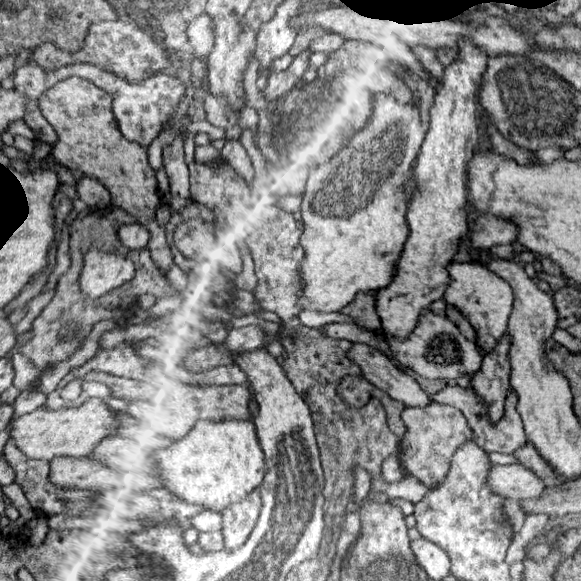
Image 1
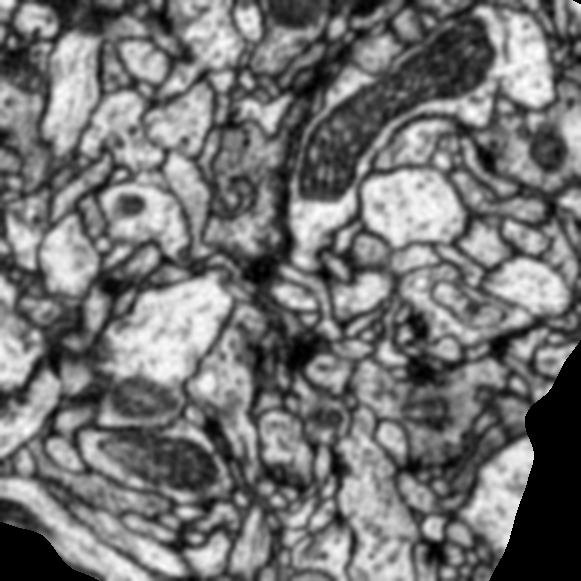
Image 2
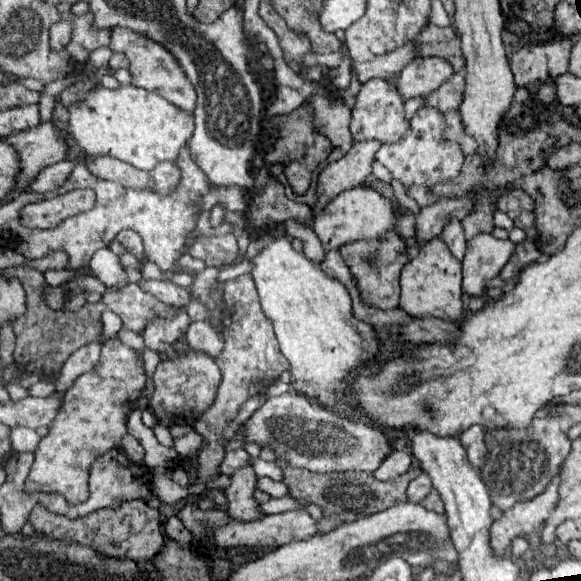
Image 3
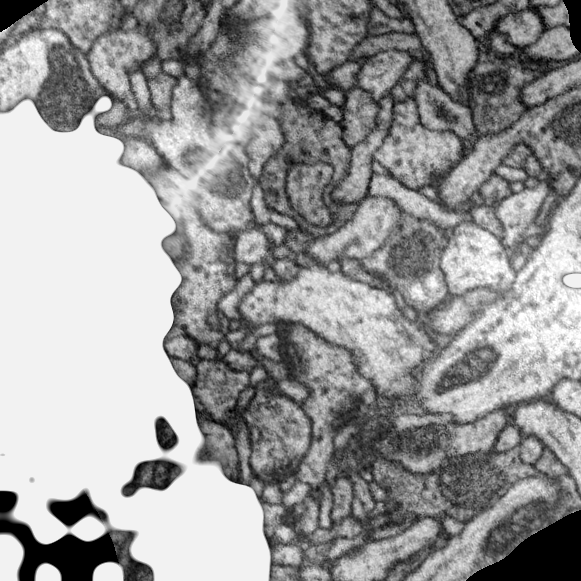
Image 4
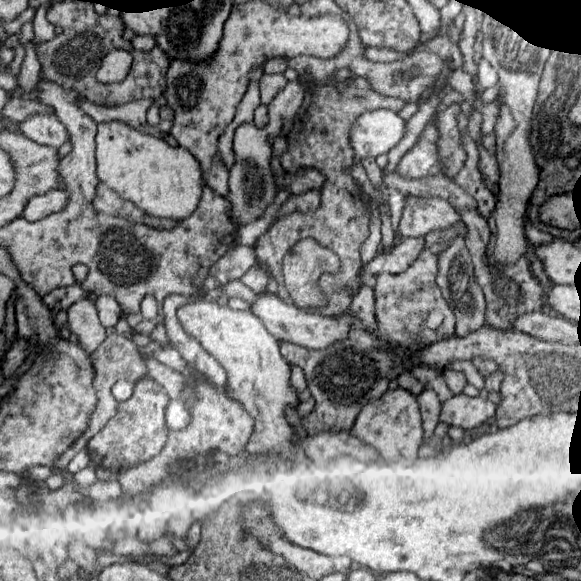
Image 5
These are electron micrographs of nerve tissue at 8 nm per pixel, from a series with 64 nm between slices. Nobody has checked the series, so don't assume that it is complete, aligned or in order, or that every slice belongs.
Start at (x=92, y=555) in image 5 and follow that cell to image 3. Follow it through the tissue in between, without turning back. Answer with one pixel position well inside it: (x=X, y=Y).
(x=173, y=528)

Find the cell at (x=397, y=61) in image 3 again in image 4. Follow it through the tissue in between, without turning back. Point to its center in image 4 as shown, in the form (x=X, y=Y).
(x=342, y=76)

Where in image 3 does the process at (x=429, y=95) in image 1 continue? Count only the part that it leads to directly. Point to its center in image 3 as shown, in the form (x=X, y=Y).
(x=348, y=494)

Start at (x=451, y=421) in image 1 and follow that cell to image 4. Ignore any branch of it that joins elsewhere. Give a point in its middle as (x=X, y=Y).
(x=358, y=115)

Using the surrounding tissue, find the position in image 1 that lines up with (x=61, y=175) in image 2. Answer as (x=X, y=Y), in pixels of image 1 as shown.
(x=521, y=360)

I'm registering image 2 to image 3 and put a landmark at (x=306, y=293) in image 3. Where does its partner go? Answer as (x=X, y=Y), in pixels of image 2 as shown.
(x=182, y=305)

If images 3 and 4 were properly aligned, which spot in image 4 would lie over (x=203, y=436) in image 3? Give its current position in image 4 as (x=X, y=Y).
(x=313, y=482)

